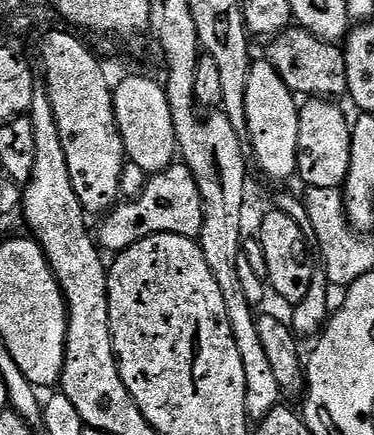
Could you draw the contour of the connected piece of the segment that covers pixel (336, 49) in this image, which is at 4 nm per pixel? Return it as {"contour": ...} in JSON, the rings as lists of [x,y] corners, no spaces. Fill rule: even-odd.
{"contour":[[[292,25],[274,36],[269,62],[281,73],[289,89],[299,97],[322,97],[332,101],[347,95],[347,66],[344,48],[317,37],[300,25]]]}

